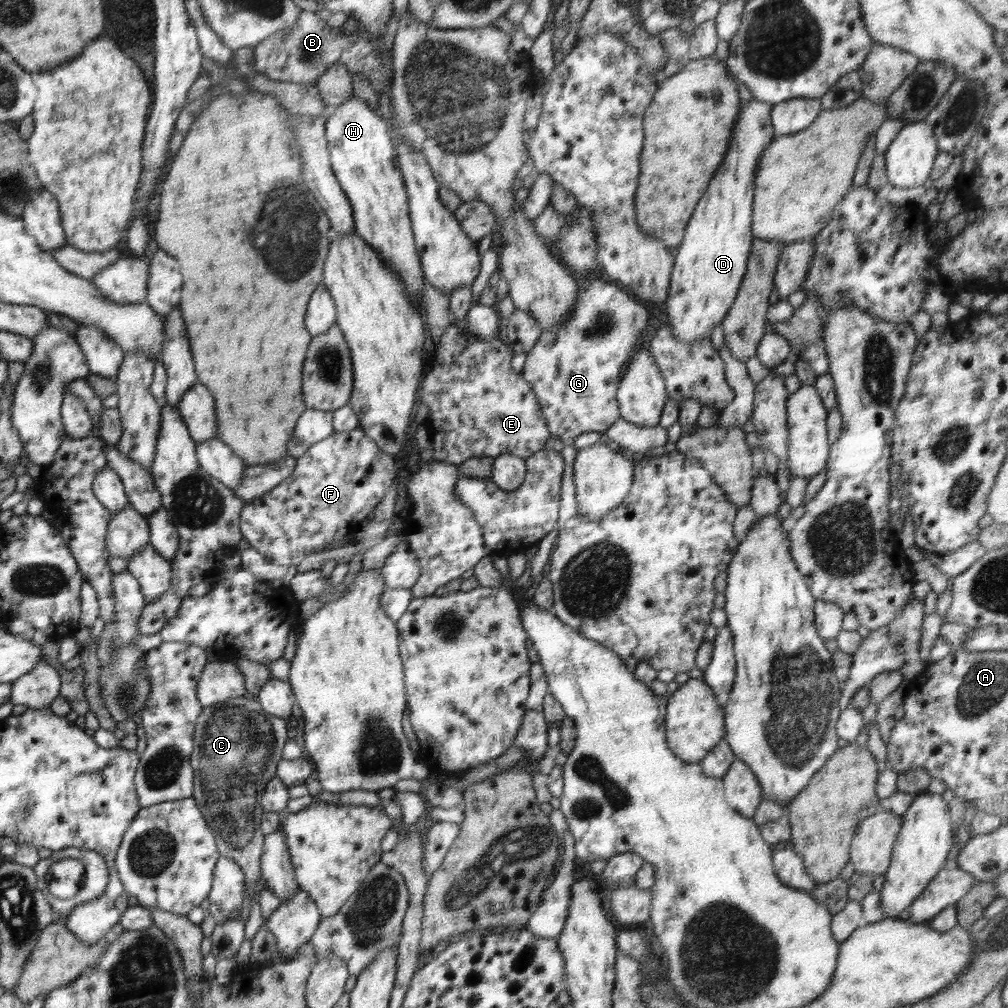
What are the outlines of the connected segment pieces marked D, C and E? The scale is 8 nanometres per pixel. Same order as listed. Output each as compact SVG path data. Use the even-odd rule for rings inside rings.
M754 98L747 105L742 104L740 113L736 116L736 120L738 118L740 120L734 126L730 152L726 154L726 158L722 162L722 168L712 178L708 190L697 202L686 226L682 243L676 249L675 263L673 264L665 306L666 314L668 314L667 324L670 324L672 334L680 342L690 344L696 338L709 336L710 332L726 318L728 311L734 304L734 300L736 300L736 294L740 284L742 284L754 240L751 224L754 191L756 190L756 170L764 149L774 140L771 108L770 104L756 101Z
M247 697L229 698L212 706L205 706L198 715L194 728L194 752L192 753L193 799L214 835L219 855L236 861L244 873L244 884L252 900L260 879L261 856L265 835L260 830L260 818L264 812L260 801L268 781L275 777L282 749L292 730L289 720L267 713L257 699Z
M453 323L440 336L435 348L432 369L424 376L420 386L422 405L429 408L424 418L428 422L422 429L423 441L434 450L433 460L452 465L460 464L474 457L500 457L504 454L518 456L524 460L532 454L545 448L551 434L542 415L540 403L530 384L524 380L521 373L512 370L514 351L501 339L480 339L470 334L468 337L458 334Z

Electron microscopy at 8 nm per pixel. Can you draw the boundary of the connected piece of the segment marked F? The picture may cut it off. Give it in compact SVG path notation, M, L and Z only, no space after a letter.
M360 428L335 432L317 444L312 444L303 456L295 458L294 471L287 481L243 504L239 530L250 546L267 559L277 565L297 565L304 557L335 541L339 544L349 540L350 534L374 511L396 479L398 470L395 459L378 449Z

